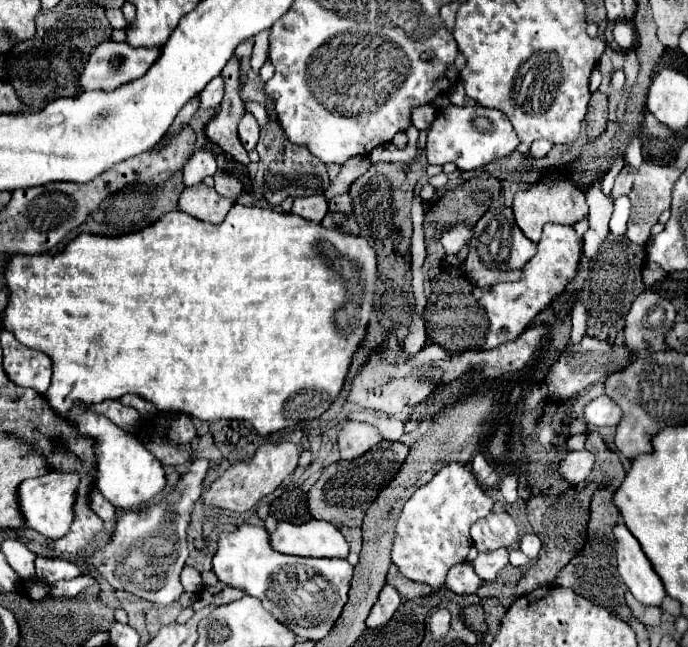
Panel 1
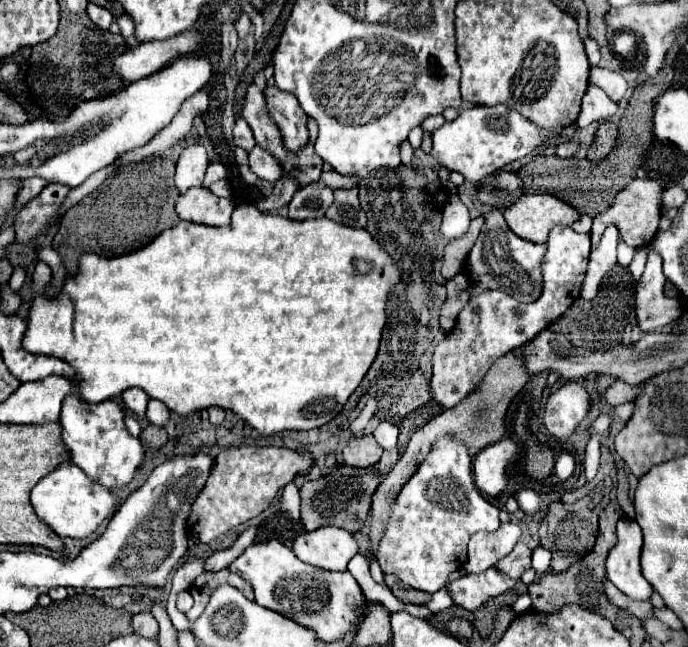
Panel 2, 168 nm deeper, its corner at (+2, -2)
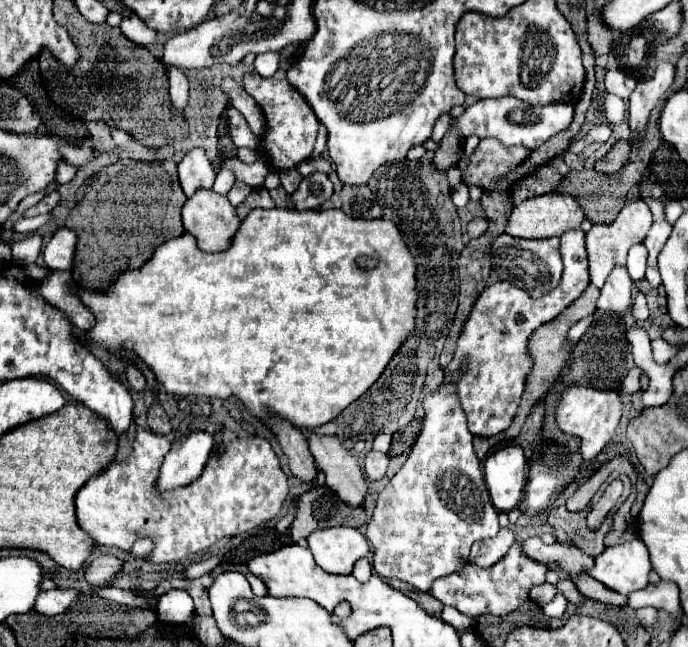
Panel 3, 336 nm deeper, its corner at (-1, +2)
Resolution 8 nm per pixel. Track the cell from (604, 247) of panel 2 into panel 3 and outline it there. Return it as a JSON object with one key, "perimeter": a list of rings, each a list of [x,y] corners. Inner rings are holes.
{"perimeter":[[[616,266],[608,276],[604,288],[600,290],[598,308],[614,312],[618,318],[624,318],[626,312],[632,308],[632,288],[634,282],[630,280],[628,272],[622,266]]]}

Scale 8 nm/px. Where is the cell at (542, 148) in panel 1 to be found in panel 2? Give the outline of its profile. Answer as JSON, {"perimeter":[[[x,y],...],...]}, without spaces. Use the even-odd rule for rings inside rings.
{"perimeter":[[[561,140],[561,142],[557,142],[557,146],[555,146],[555,154],[561,156],[561,158],[569,158],[569,156],[575,152],[575,148],[577,148],[575,142],[571,142],[571,140]]]}

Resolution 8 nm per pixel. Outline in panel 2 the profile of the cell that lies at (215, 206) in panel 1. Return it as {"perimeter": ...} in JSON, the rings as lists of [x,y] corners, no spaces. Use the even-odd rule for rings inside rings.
{"perimeter":[[[191,188],[179,196],[175,208],[181,220],[207,226],[227,226],[235,206],[231,198],[215,196],[207,188]]]}

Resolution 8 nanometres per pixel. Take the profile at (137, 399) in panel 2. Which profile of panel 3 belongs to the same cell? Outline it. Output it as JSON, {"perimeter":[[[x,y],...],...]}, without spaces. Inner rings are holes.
{"perimeter":[[[124,366],[124,372],[126,372],[126,380],[128,380],[128,384],[130,384],[132,390],[136,390],[136,392],[144,390],[146,380],[144,380],[142,372],[138,370],[138,366]]]}

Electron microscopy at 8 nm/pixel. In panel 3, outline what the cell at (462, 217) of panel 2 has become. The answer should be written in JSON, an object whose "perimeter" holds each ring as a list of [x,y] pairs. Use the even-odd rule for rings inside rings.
{"perimeter":[[[458,184],[454,190],[452,190],[452,200],[454,200],[454,204],[458,206],[458,208],[462,208],[462,206],[466,206],[468,202],[470,202],[470,194],[468,194],[468,186],[464,186],[464,184]]]}

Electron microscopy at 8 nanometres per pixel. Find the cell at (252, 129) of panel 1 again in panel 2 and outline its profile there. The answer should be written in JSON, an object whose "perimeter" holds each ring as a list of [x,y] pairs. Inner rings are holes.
{"perimeter":[[[237,118],[235,128],[233,128],[233,140],[239,148],[243,148],[245,152],[249,152],[255,146],[255,138],[251,134],[251,128],[247,126],[247,122],[243,122],[243,118]]]}

